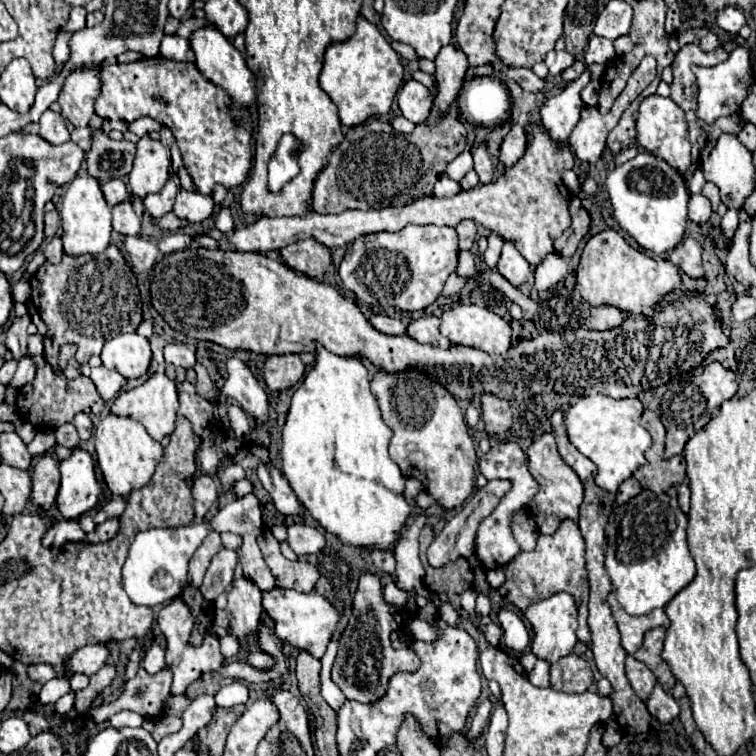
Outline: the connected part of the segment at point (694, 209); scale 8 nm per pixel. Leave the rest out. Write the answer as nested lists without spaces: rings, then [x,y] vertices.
[[[696,194],[696,196],[690,196],[690,202],[688,202],[688,218],[696,224],[704,224],[708,222],[712,216],[712,208],[710,208],[710,200],[702,194]]]

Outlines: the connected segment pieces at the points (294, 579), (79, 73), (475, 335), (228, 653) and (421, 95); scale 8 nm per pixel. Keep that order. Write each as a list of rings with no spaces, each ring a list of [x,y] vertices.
[[[264,530],[258,538],[258,546],[262,550],[262,556],[272,570],[276,578],[276,586],[280,588],[294,588],[298,592],[312,592],[314,584],[318,582],[318,568],[308,560],[288,560],[280,552],[280,544],[270,534],[270,530]]]
[[[102,60],[100,64],[92,68],[80,68],[72,70],[62,84],[58,104],[62,108],[62,116],[72,122],[76,128],[88,126],[92,114],[94,114],[94,102],[100,96],[100,72],[104,66],[108,66],[110,60]]]
[[[454,304],[454,306],[444,310],[440,320],[442,320],[440,332],[446,338],[450,338],[452,344],[472,346],[472,348],[478,348],[478,350],[488,352],[488,354],[494,354],[494,352],[504,354],[510,348],[510,336],[512,336],[510,322],[506,322],[504,318],[500,318],[498,314],[494,314],[486,308],[480,308],[474,304]]]
[[[232,636],[220,638],[220,646],[222,646],[222,654],[224,654],[226,658],[232,658],[232,656],[238,654],[238,650],[240,650],[240,644],[238,644],[236,638],[232,638]]]
[[[416,80],[404,82],[398,92],[398,106],[404,118],[408,118],[414,124],[424,122],[428,118],[432,102],[434,102],[434,96],[430,94],[430,90]]]

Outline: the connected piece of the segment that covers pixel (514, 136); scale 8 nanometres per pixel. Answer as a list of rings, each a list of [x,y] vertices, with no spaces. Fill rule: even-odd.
[[[514,124],[512,130],[508,132],[508,136],[504,138],[502,146],[500,146],[498,160],[500,160],[504,166],[514,166],[514,164],[522,158],[524,150],[526,150],[526,142],[528,142],[528,138],[526,138],[526,134],[524,134],[522,124]]]

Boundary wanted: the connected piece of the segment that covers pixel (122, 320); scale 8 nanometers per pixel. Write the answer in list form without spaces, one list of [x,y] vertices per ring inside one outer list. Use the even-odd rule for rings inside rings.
[[[108,246],[102,254],[86,254],[80,258],[64,256],[58,264],[44,262],[32,276],[32,290],[32,302],[48,328],[44,358],[68,380],[80,376],[80,368],[88,364],[92,354],[100,354],[108,338],[124,332],[136,332],[142,322],[136,276],[116,246]],[[64,342],[74,342],[78,352],[62,370],[56,360],[58,348]]]

